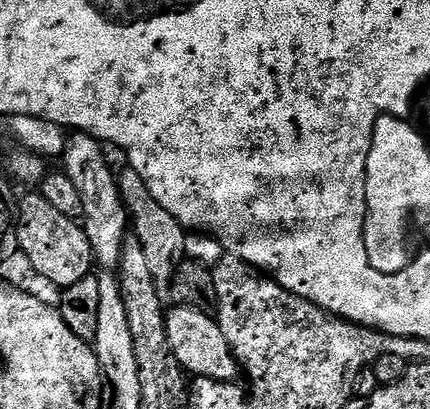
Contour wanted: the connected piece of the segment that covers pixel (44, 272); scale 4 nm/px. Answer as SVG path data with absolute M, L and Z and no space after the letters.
M32 193L19 200L16 232L20 238L19 254L25 255L29 265L56 289L74 285L74 281L82 281L82 277L93 274L92 246L83 226L77 220L58 213L58 209L54 209L54 205L40 194Z

